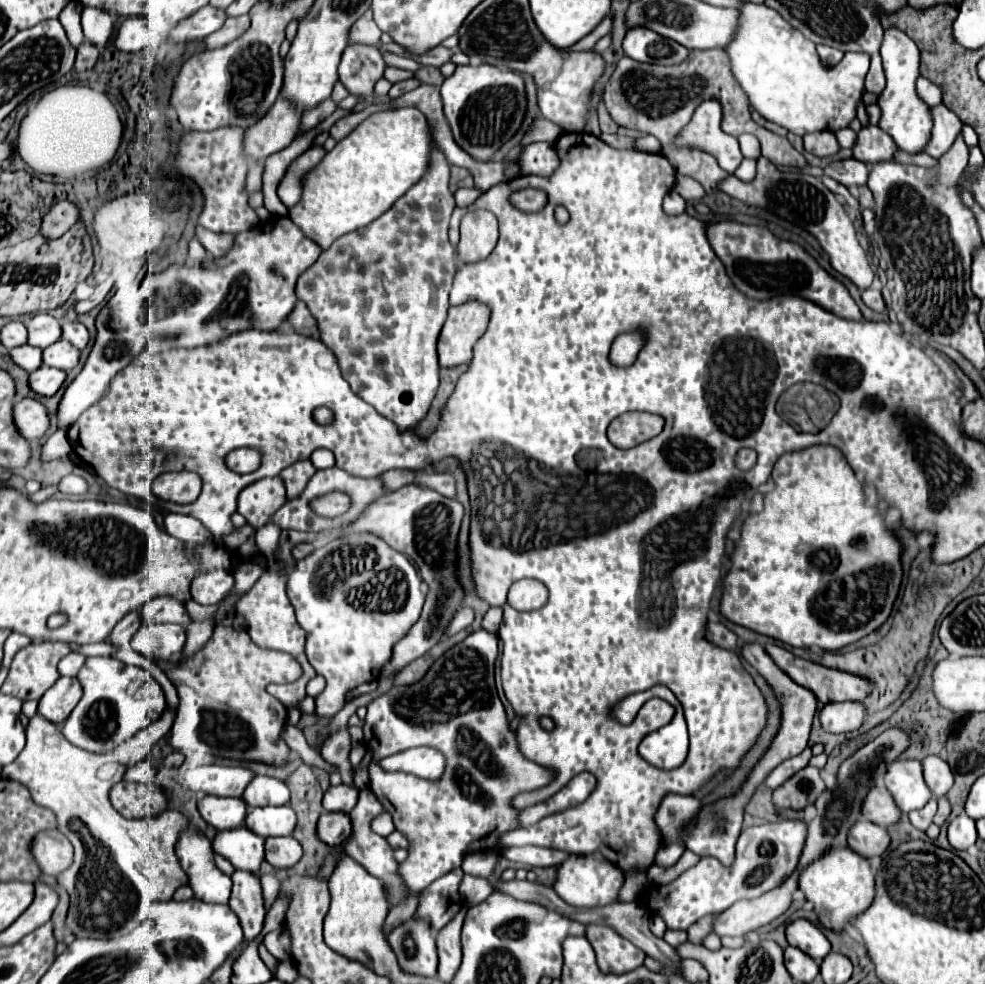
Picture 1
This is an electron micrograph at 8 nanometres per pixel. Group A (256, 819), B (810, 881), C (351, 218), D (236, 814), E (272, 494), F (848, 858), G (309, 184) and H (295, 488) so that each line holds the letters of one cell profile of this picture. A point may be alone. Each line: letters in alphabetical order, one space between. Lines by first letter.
A
B F
C G
D
E
H

